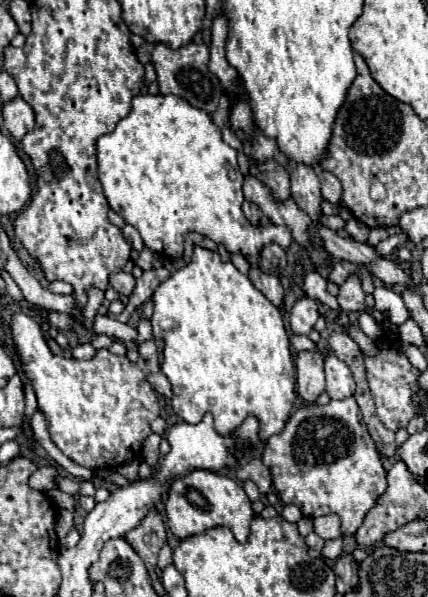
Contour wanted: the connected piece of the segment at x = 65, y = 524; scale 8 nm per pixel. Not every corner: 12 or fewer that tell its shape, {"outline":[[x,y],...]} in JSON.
{"outline":[[60,510],[56,534],[62,540],[74,528],[74,514]]}

